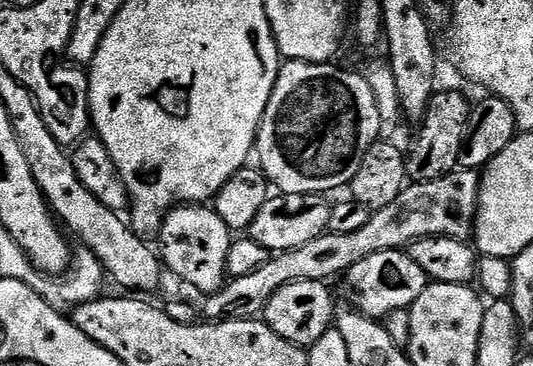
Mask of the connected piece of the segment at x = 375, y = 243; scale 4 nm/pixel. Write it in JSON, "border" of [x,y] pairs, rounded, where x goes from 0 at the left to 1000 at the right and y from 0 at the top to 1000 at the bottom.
{"border":[[[856,459],[829,481],[809,481],[799,492],[780,495],[780,508],[765,505],[756,527],[722,568],[702,577],[681,609],[675,628],[659,639],[634,634],[608,634],[598,650],[580,656],[580,667],[565,667],[565,678],[550,678],[518,691],[503,702],[497,721],[490,721],[467,754],[433,760],[407,801],[394,806],[388,825],[388,869],[396,874],[432,874],[435,869],[484,872],[492,861],[493,839],[527,784],[544,770],[604,770],[621,765],[627,749],[649,751],[685,699],[700,699],[707,689],[724,683],[756,683],[784,661],[792,650],[848,650],[854,658],[876,661],[886,648],[891,623],[891,582],[899,574],[901,478],[887,464]]]}

